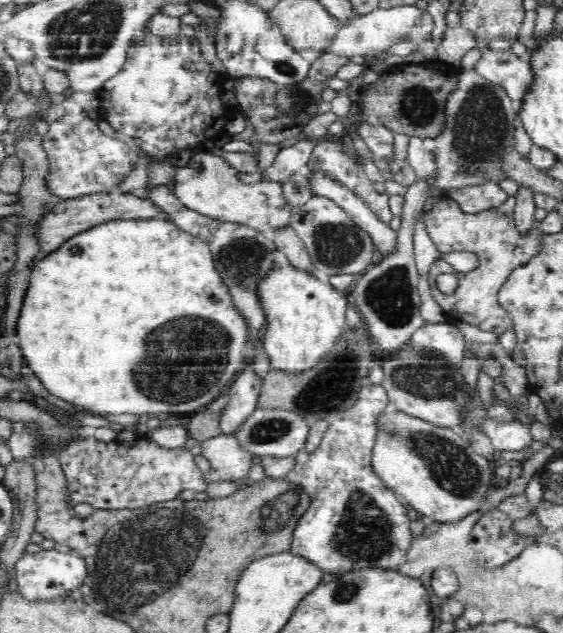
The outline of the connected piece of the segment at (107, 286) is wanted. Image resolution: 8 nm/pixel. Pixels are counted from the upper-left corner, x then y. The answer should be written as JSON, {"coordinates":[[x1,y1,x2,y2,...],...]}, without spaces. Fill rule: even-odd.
{"coordinates":[[168,219,110,220,68,238,43,259,39,259,31,271,29,288,18,320,16,342,23,351,26,365,30,366,44,387,67,402,81,405,94,413,142,413,147,415,187,415,199,411,221,392,245,367,249,360,248,347,252,343,251,323,230,297,230,290,216,269,210,246,192,234,180,229]]}

